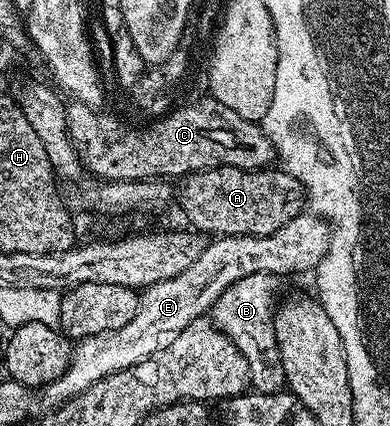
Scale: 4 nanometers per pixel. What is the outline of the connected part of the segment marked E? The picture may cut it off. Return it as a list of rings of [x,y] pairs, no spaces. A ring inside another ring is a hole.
[[[300,213],[293,217],[293,221],[277,229],[277,233],[265,237],[224,235],[212,238],[193,265],[178,273],[177,277],[158,281],[140,294],[139,308],[129,325],[121,325],[121,329],[78,340],[77,346],[71,352],[69,369],[61,377],[57,377],[57,381],[42,388],[41,395],[47,398],[48,408],[63,406],[97,381],[129,369],[153,357],[153,353],[161,353],[161,349],[173,345],[173,341],[181,337],[184,329],[193,321],[204,318],[217,297],[221,297],[225,289],[241,281],[241,277],[249,277],[249,273],[269,273],[286,277],[295,275],[298,271],[310,272],[318,268],[329,249],[330,240],[330,223],[314,213]]]

